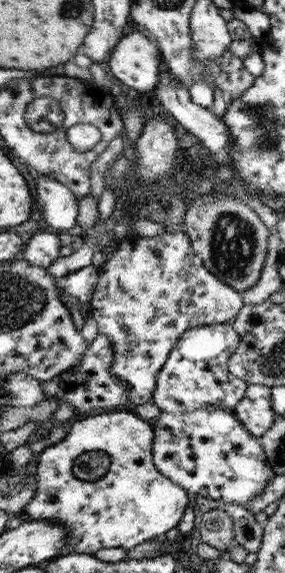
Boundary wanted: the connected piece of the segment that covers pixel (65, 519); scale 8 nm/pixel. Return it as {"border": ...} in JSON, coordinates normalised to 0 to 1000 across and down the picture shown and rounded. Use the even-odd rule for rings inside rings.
{"border":[[[460,712],[267,729],[235,750],[232,763],[211,773],[165,780],[137,791],[123,808],[126,864],[98,881],[88,881],[77,901],[102,909],[225,913],[225,923],[239,923],[246,934],[239,955],[249,955],[249,962],[263,962],[263,967],[305,965],[323,970],[358,958],[453,960],[474,951],[505,949],[516,942],[579,934],[586,927],[632,914],[649,888],[667,883],[663,864],[649,853],[604,843],[551,820],[533,794],[544,749],[526,735],[481,726]],[[323,787],[361,787],[393,801],[386,822],[347,839],[284,839],[256,827],[260,805]]]}

